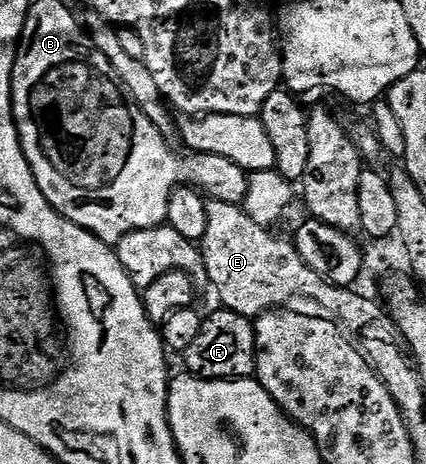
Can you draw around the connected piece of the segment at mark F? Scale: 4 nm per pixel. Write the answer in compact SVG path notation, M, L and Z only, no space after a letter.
M217 309L205 316L200 337L184 352L185 370L200 379L248 379L255 374L258 346L254 340L254 323L245 315Z

